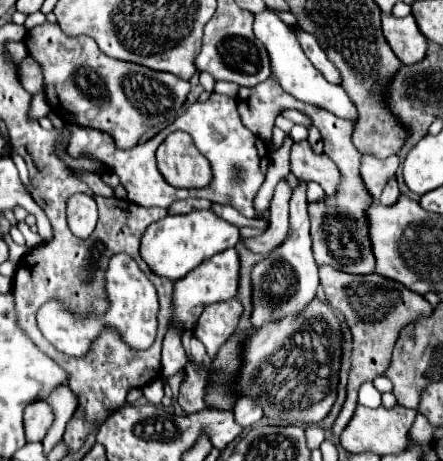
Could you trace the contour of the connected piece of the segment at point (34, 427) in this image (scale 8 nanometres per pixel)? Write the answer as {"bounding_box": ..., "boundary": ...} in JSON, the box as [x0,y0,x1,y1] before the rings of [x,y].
{"bounding_box":[25,401,53,443],"boundary":[[[33,401],[25,407],[25,439],[27,443],[41,441],[53,423],[53,411],[43,401]]]}

